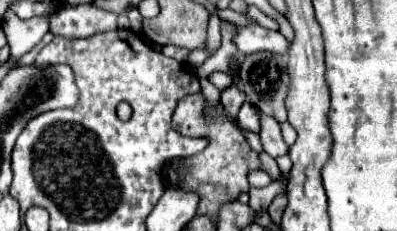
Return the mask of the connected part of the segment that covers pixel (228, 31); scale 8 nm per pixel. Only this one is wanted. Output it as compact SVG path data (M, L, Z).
M222 23L222 47L200 67L204 77L216 71L228 71L230 57L238 57L238 61L244 61L244 55L240 55L232 43L232 35L234 35L234 27L230 23Z

